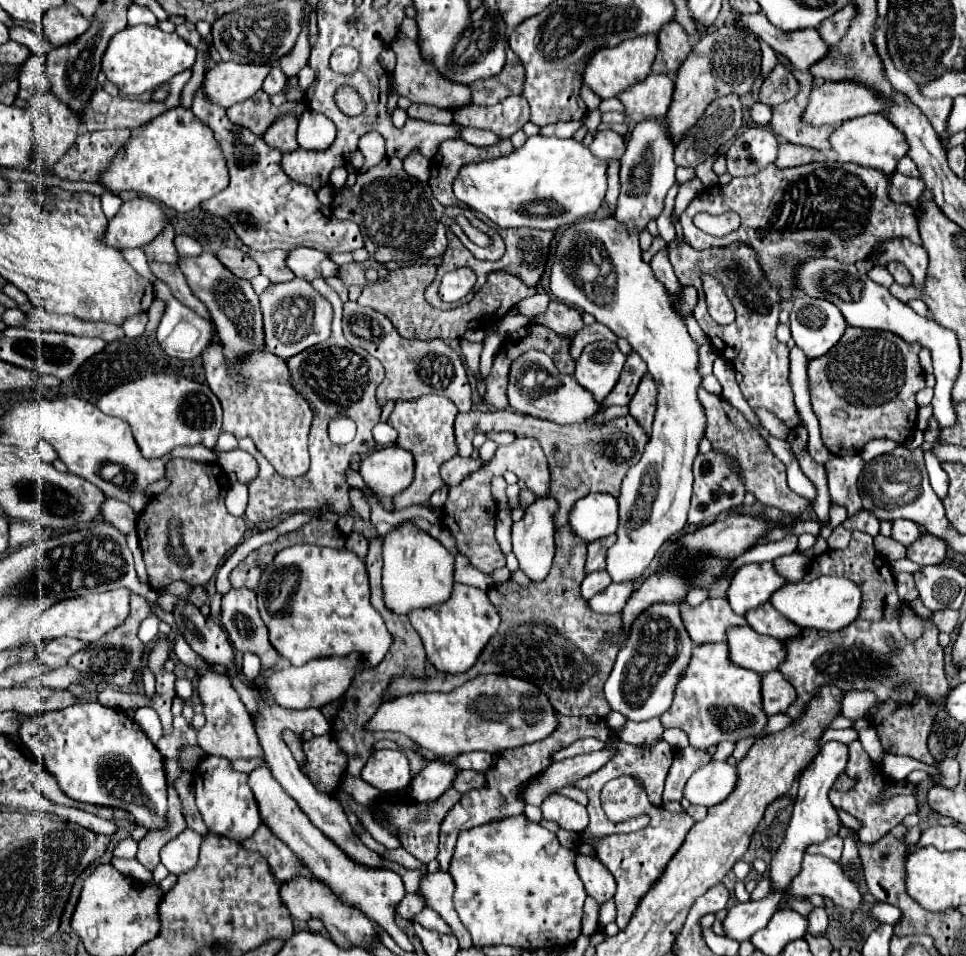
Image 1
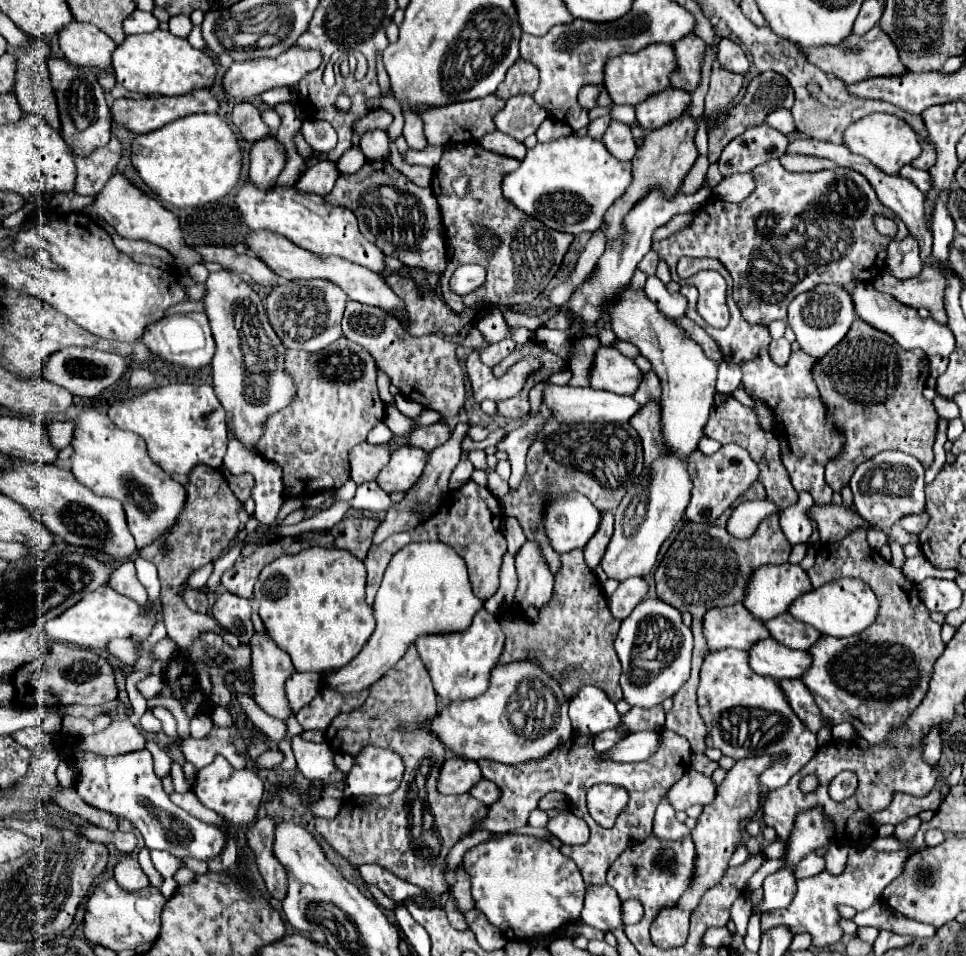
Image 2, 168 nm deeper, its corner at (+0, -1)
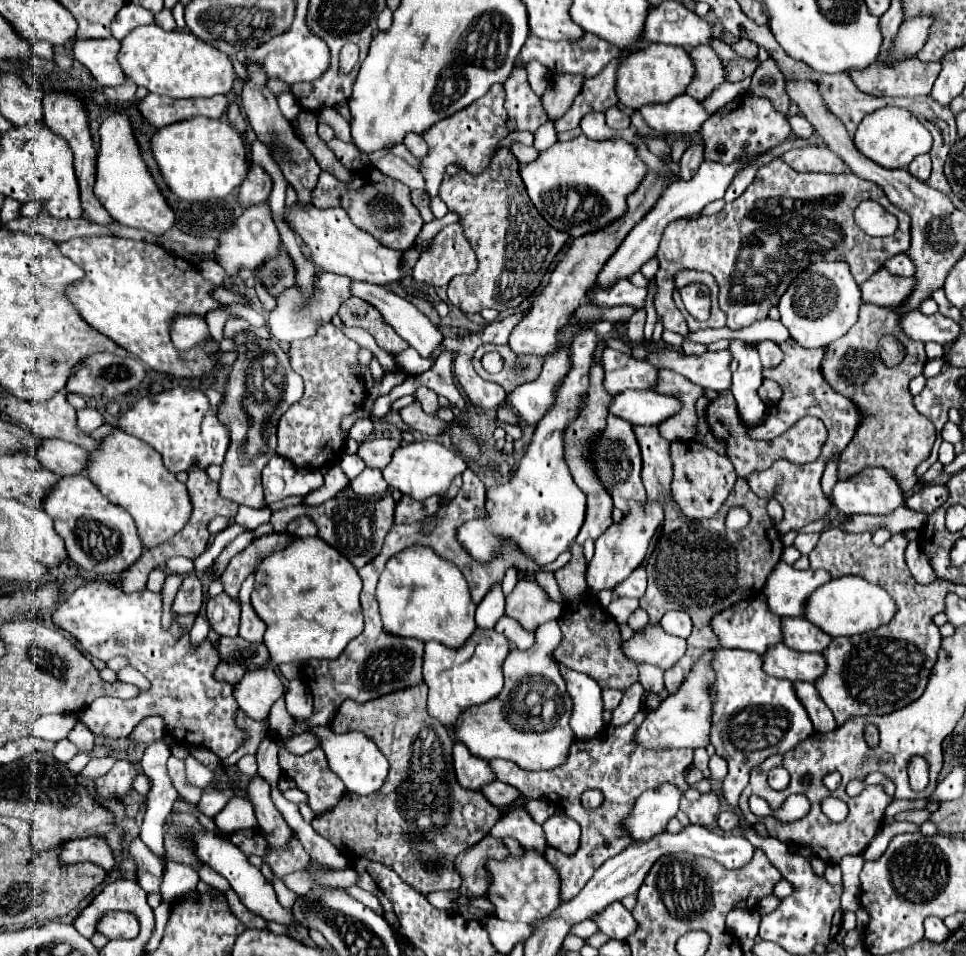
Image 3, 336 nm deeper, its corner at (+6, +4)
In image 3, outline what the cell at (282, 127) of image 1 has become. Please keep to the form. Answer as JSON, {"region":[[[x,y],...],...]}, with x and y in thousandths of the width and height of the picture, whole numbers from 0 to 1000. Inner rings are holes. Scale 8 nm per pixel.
{"region":[[[261,171],[255,187],[248,194],[248,212],[253,217],[271,212],[280,206],[280,200],[282,200],[282,185],[269,173]]]}

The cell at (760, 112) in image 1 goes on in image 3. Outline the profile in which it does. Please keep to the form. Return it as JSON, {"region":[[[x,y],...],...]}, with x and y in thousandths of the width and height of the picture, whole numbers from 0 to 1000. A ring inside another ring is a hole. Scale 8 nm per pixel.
{"region":[[[816,120],[814,124],[816,124],[822,141],[826,141],[826,143],[830,143],[830,145],[839,145],[839,143],[841,143],[843,135],[841,135],[841,131],[839,131],[830,120]]]}

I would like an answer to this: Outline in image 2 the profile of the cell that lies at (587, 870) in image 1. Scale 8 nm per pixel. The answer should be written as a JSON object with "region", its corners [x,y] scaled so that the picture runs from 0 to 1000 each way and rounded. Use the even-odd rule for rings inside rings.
{"region":[[[631,927],[625,929],[613,929],[613,933],[607,933],[602,962],[619,971],[623,975],[644,971],[644,941],[640,939],[638,931]]]}

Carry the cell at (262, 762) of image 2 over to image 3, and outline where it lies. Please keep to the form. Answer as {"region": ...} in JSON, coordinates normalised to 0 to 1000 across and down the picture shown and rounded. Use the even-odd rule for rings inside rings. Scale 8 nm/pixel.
{"region":[[[315,767],[315,769],[306,769],[306,771],[302,771],[302,773],[296,773],[296,777],[294,777],[294,783],[296,786],[300,786],[300,788],[319,788],[321,783],[325,783],[325,781],[329,781],[329,773],[327,771],[323,771],[321,767]]]}

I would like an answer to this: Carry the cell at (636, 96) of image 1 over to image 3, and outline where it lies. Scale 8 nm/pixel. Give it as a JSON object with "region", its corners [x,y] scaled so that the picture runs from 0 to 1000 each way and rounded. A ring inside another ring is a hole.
{"region":[[[702,99],[702,104],[696,104],[694,108],[663,112],[663,118],[671,133],[683,139],[698,139],[700,143],[718,143],[733,124],[727,110],[714,99]]]}

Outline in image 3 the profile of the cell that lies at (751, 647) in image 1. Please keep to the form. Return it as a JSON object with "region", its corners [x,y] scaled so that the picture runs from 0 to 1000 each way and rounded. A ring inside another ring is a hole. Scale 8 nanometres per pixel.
{"region":[[[805,673],[789,685],[789,700],[805,710],[845,712],[853,704],[853,687],[847,683],[826,683],[812,673]]]}

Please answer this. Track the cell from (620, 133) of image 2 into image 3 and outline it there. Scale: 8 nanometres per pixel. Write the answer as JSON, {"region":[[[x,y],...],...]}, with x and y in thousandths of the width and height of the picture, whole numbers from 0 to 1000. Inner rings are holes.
{"region":[[[631,112],[627,116],[627,131],[631,135],[650,135],[652,133],[652,122],[646,120],[644,116],[640,116],[638,112]]]}

